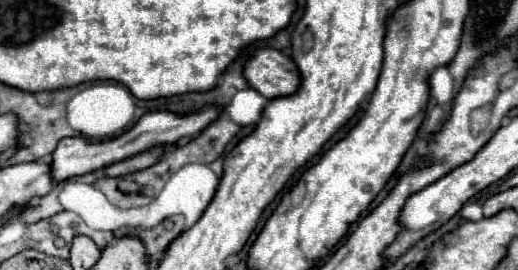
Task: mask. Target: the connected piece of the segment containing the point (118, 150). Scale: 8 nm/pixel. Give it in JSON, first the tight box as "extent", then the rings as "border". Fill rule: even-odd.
{"extent":[51,105,217,183],"border":[[[207,105],[203,111],[199,113],[187,113],[187,115],[175,115],[169,111],[155,111],[155,113],[145,113],[129,131],[125,131],[123,135],[109,139],[109,141],[101,141],[101,143],[89,143],[83,137],[67,137],[61,139],[57,149],[53,151],[53,161],[51,161],[51,177],[55,183],[63,183],[71,177],[77,175],[85,175],[85,173],[93,173],[97,169],[109,167],[113,163],[125,161],[129,157],[135,157],[143,151],[149,151],[153,147],[161,147],[161,145],[177,145],[181,141],[191,139],[193,135],[201,133],[215,117],[217,117],[217,107],[215,105]]]}

